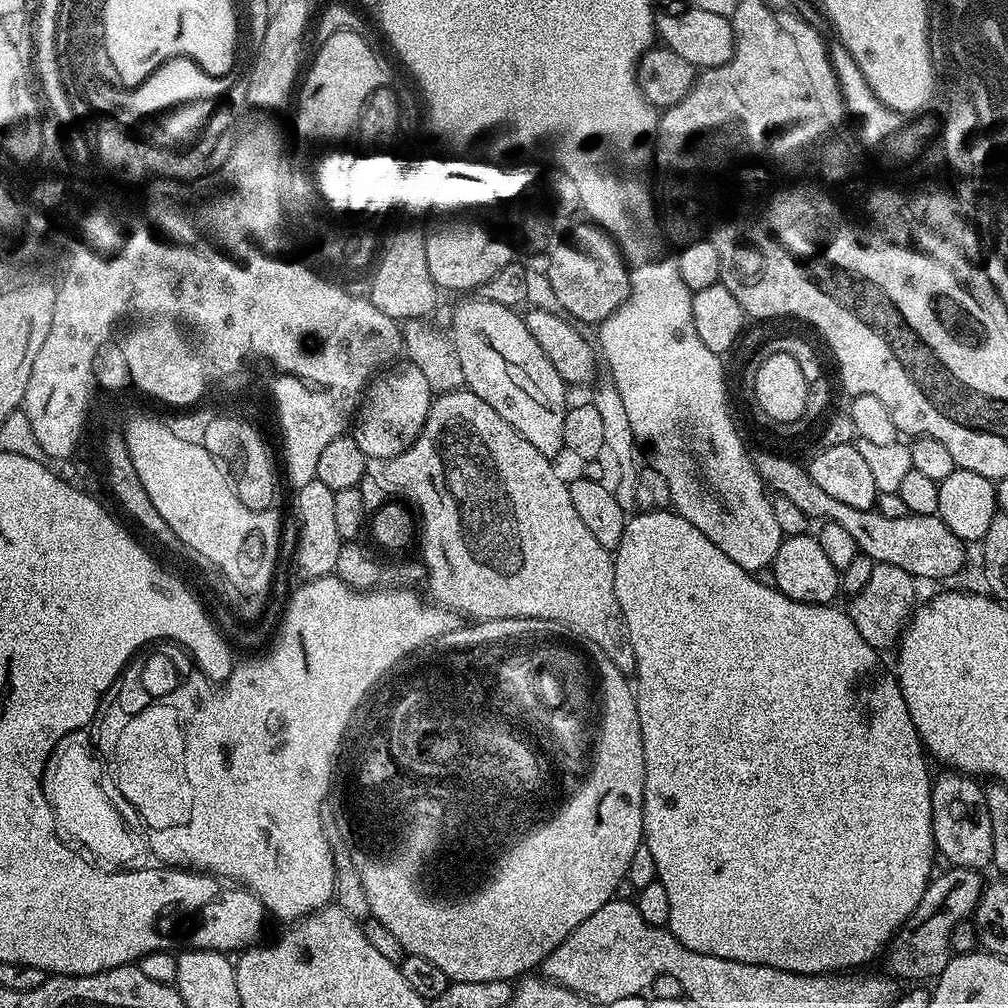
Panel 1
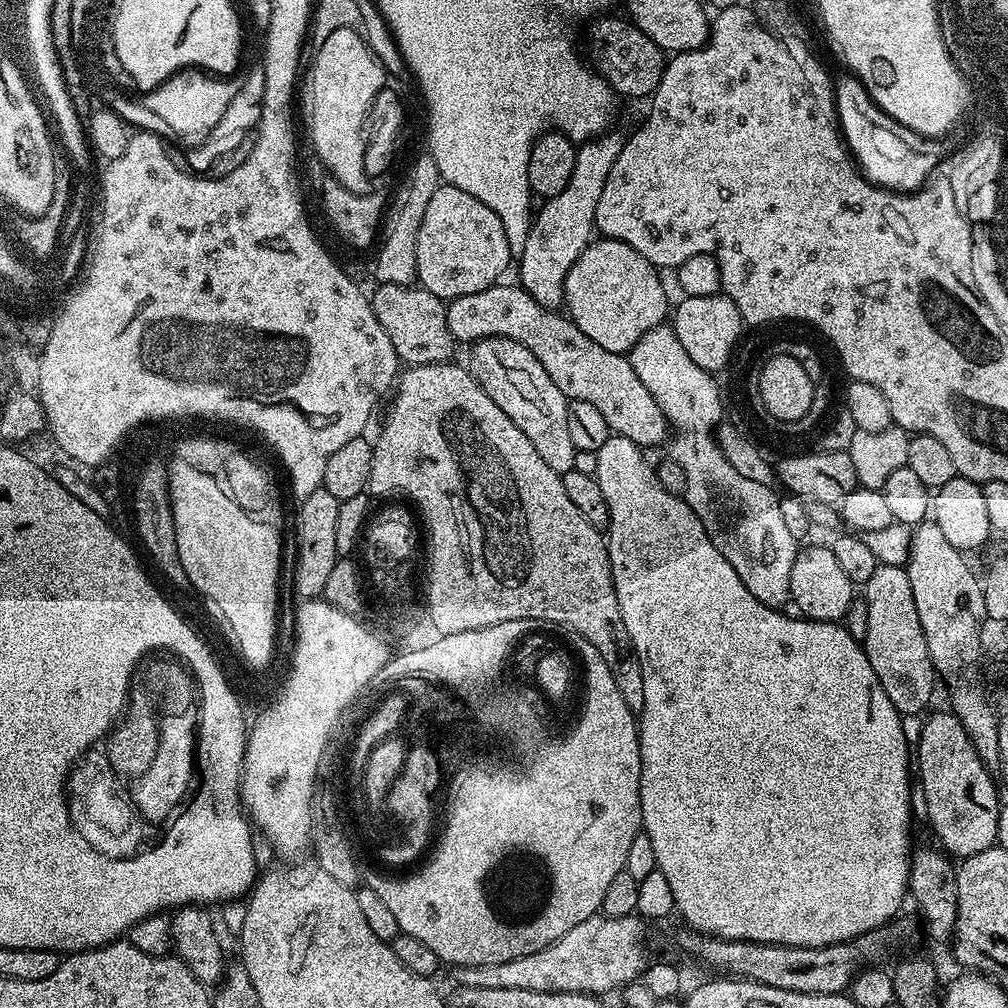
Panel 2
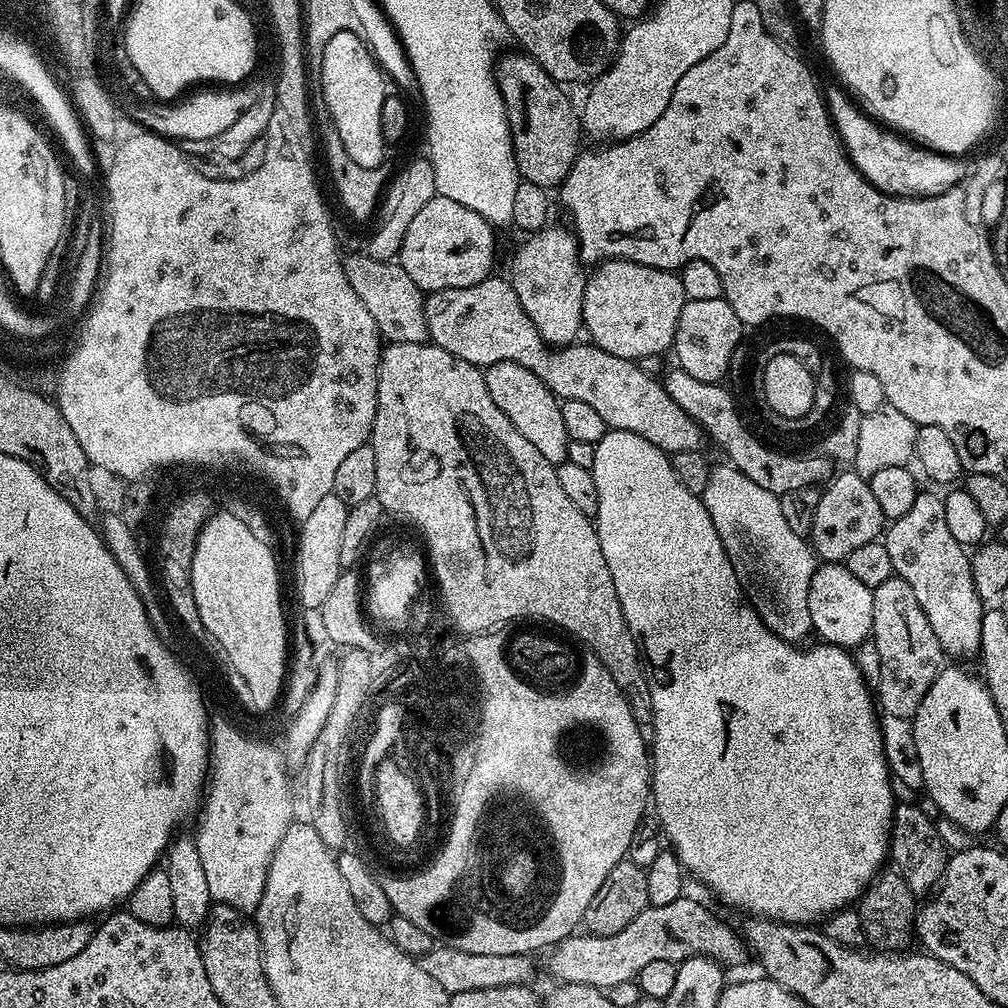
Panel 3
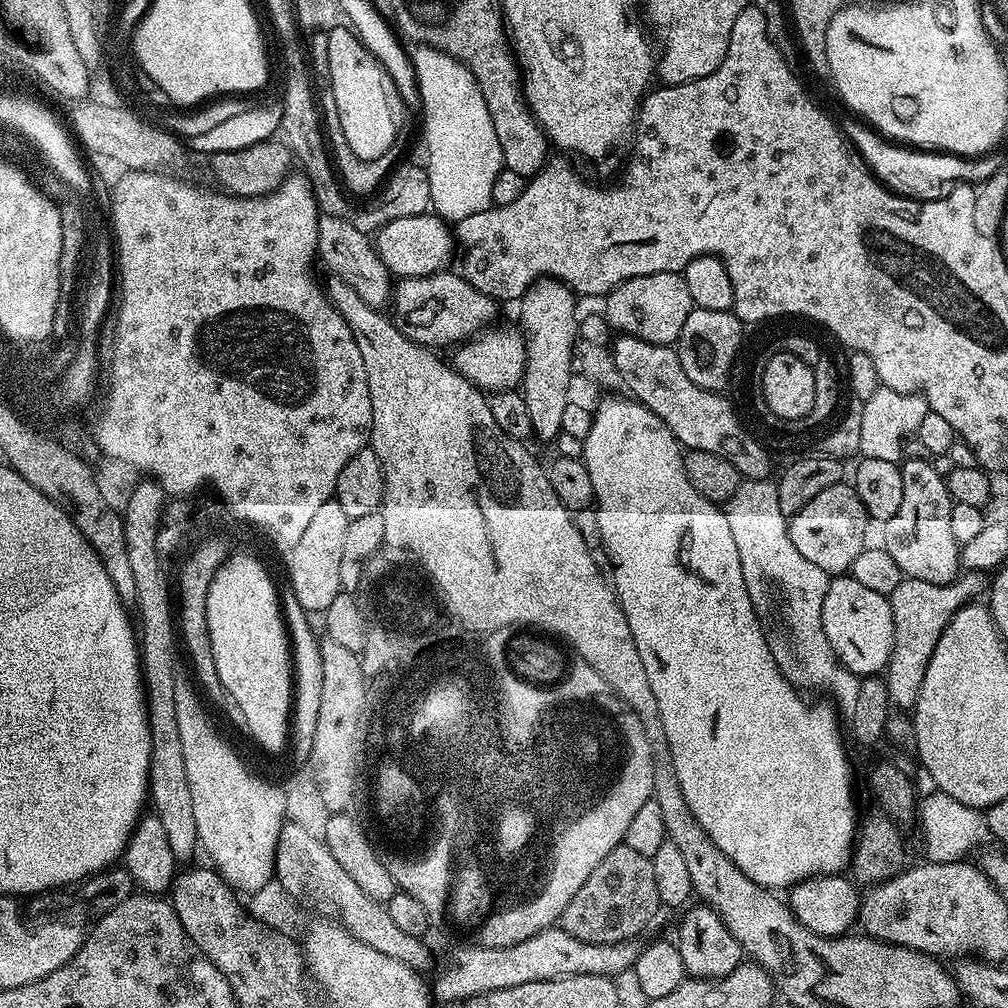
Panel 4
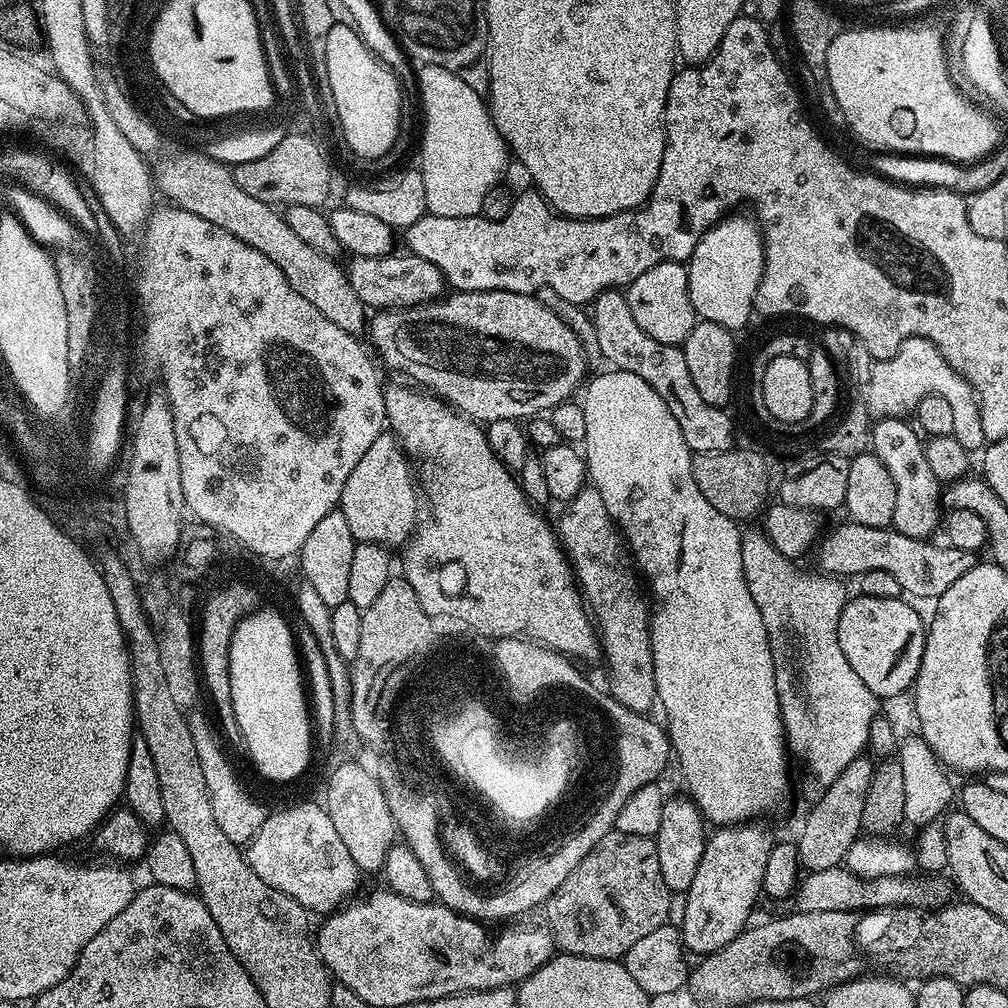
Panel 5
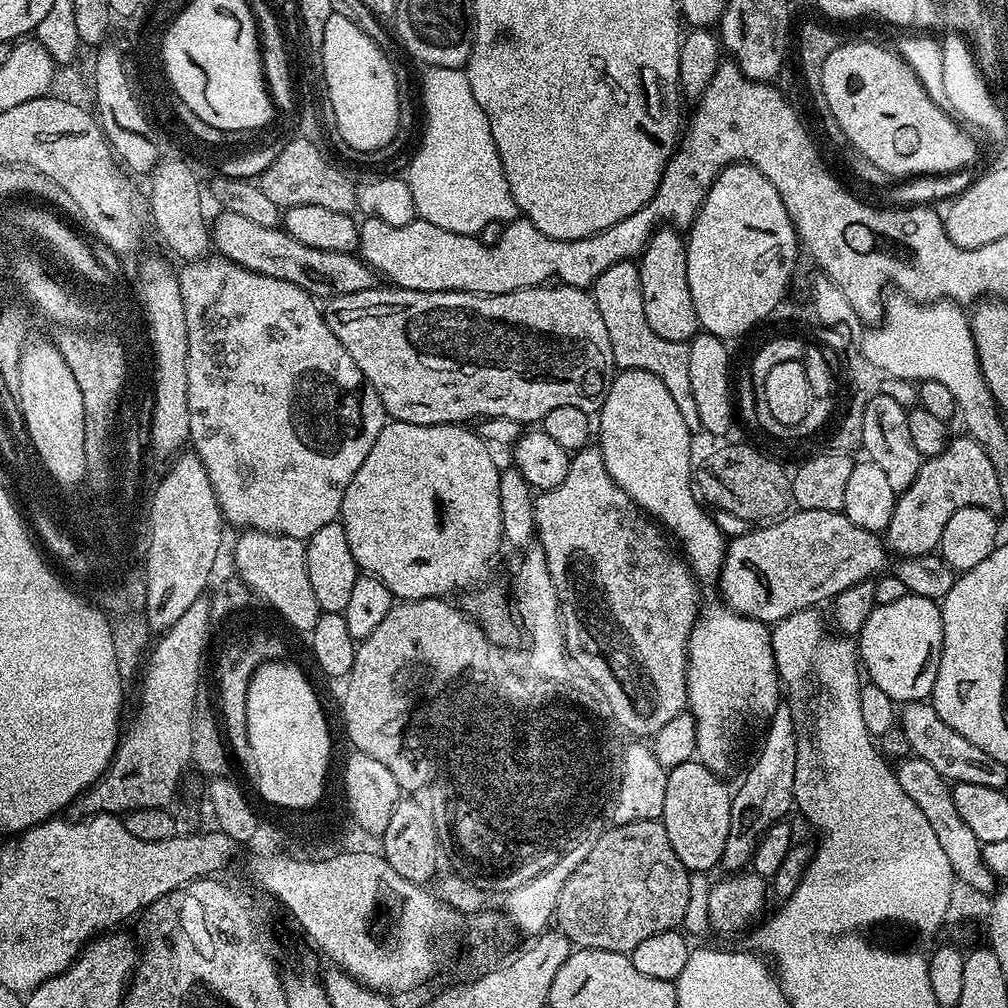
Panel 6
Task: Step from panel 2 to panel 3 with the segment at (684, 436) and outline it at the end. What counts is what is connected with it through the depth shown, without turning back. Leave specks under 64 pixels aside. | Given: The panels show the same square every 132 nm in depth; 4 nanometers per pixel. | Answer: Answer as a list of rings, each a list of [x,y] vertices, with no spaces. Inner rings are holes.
[[[721,462],[709,471],[702,499],[714,530],[718,530],[718,538],[722,538],[722,546],[732,559],[740,584],[764,625],[783,640],[807,641],[804,639],[812,632],[808,591],[818,557],[805,537],[794,534],[786,526],[780,497],[770,490],[762,490],[758,482],[750,482],[746,474],[731,464]]]

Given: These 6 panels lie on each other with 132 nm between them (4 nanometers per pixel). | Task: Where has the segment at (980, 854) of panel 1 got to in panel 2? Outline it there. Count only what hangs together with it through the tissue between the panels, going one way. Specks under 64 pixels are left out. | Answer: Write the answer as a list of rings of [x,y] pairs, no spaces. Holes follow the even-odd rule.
[[[948,710],[936,712],[925,722],[920,741],[914,744],[914,760],[920,763],[924,804],[928,807],[928,820],[940,839],[939,847],[956,858],[982,854],[982,850],[993,847],[1002,797],[996,793],[993,773],[982,762],[978,750],[974,750],[955,714]]]

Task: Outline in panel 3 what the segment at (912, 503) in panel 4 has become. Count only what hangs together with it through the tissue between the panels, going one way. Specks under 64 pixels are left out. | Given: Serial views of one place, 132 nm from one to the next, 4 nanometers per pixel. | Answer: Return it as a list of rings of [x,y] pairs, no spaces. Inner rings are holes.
[[[917,491],[910,511],[887,525],[882,543],[890,554],[893,573],[914,590],[914,598],[918,598],[918,606],[922,606],[945,657],[975,657],[980,651],[986,604],[980,598],[974,564],[964,553],[967,552],[965,545],[960,544],[946,526],[943,499],[932,492]]]

